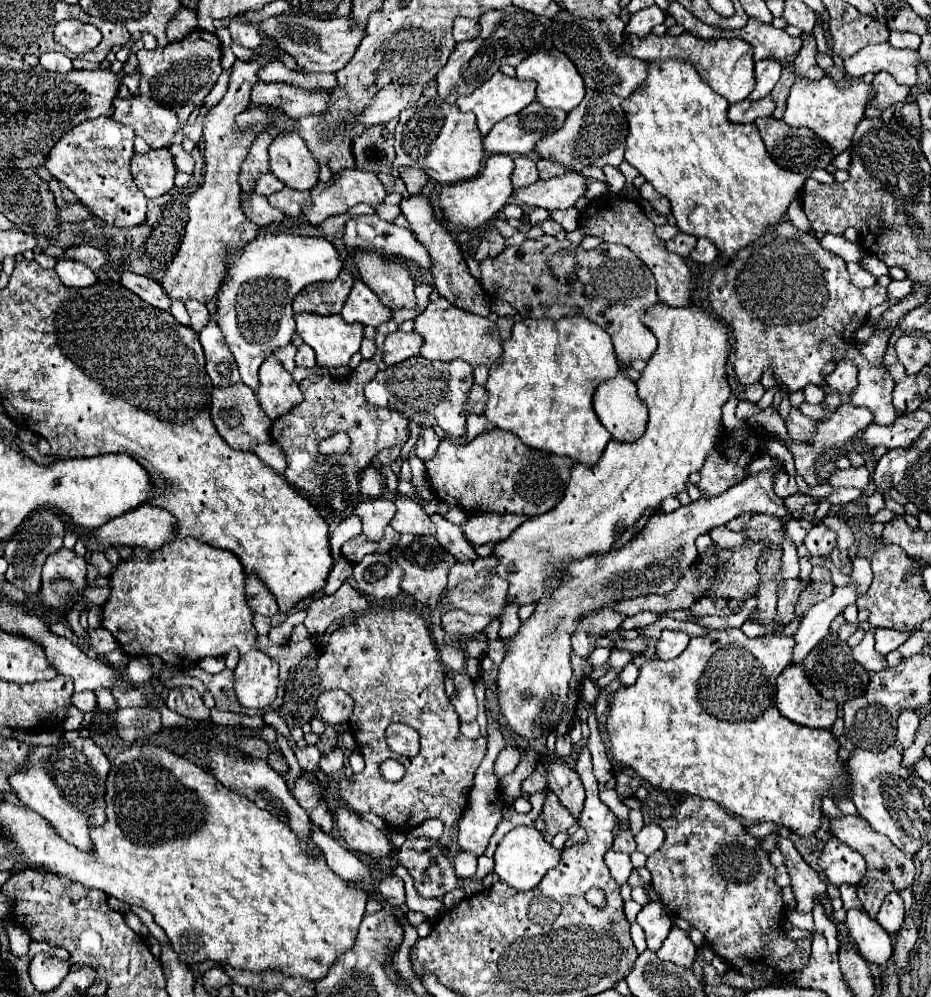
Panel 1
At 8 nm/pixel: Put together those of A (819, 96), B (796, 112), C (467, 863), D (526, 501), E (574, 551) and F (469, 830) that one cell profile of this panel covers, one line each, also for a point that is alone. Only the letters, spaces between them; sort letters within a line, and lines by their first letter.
A B
C
D
E
F

